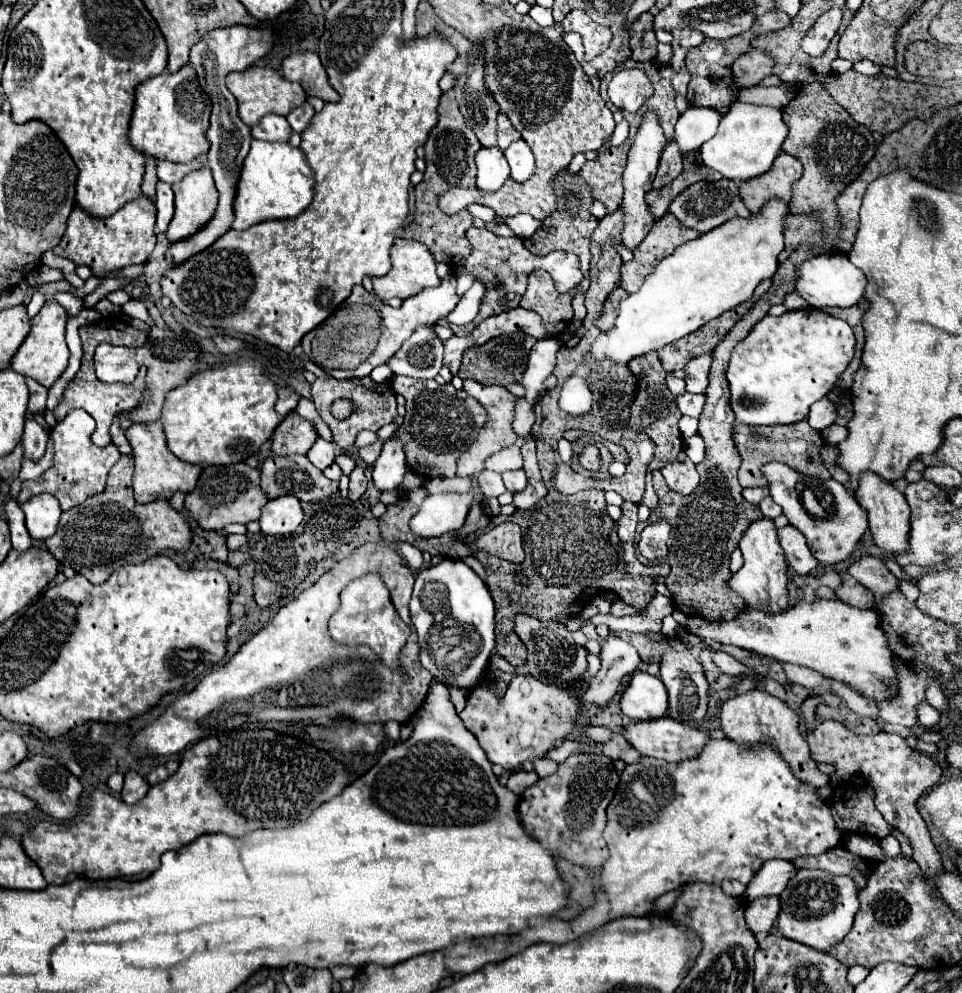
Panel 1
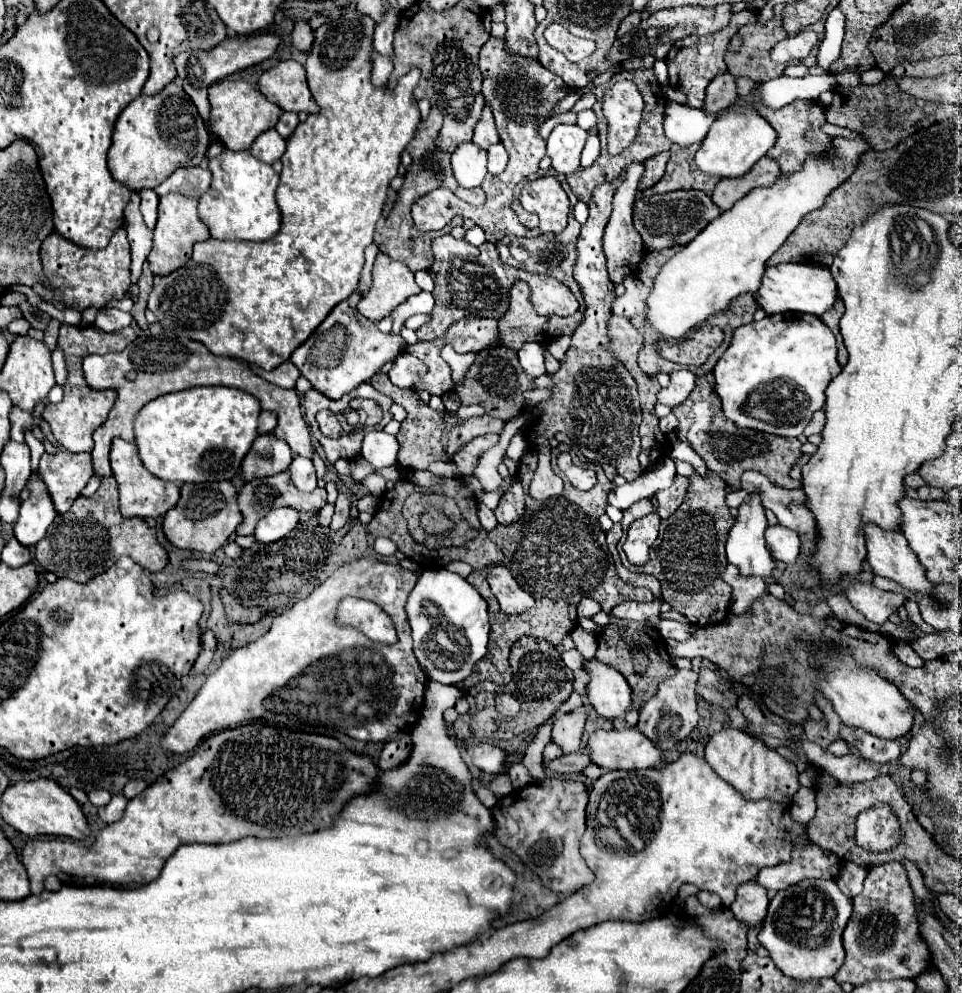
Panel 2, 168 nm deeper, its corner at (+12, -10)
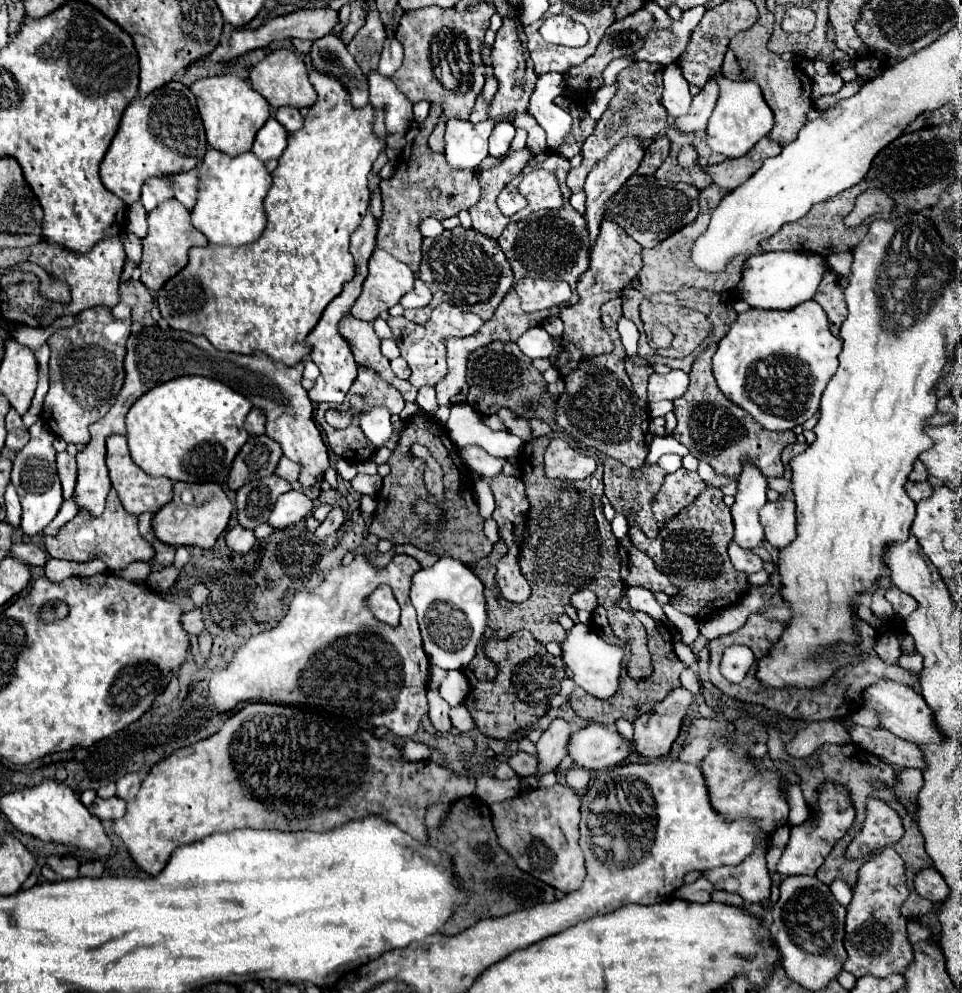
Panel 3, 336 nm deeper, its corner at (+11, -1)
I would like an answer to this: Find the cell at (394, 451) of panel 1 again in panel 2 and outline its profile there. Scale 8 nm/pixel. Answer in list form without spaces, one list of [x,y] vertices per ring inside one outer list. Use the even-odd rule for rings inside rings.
[[[385,431],[367,433],[363,439],[363,459],[369,461],[373,473],[397,463],[397,439]]]

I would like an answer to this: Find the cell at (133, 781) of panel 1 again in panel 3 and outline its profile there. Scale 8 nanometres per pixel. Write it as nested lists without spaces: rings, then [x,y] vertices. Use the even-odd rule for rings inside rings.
[[[116,796],[108,798],[108,800],[96,798],[96,802],[92,806],[88,806],[88,810],[92,816],[96,816],[100,820],[118,820],[126,812],[126,802],[116,798]]]

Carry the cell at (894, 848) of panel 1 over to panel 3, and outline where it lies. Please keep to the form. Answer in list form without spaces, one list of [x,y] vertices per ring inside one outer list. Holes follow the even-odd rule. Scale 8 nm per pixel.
[[[834,880],[832,884],[830,884],[830,892],[834,894],[834,898],[846,908],[848,904],[850,904],[850,900],[852,900],[852,890],[850,890],[850,886],[844,882],[844,880]]]

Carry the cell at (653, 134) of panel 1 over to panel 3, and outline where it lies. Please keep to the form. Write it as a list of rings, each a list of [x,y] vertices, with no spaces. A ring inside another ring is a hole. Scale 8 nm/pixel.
[[[604,220],[600,226],[596,244],[592,246],[590,268],[584,272],[584,276],[580,276],[580,280],[576,284],[576,292],[578,292],[580,300],[574,306],[560,308],[560,314],[558,314],[558,318],[564,322],[562,338],[572,348],[572,350],[568,350],[568,364],[564,368],[560,368],[560,376],[568,376],[570,372],[574,372],[578,368],[580,362],[584,362],[592,356],[612,352],[614,344],[602,326],[600,306],[604,302],[620,296],[622,288],[636,278],[640,268],[642,268],[640,244],[636,244],[632,238],[628,238],[628,234],[622,228],[618,228],[616,224]]]

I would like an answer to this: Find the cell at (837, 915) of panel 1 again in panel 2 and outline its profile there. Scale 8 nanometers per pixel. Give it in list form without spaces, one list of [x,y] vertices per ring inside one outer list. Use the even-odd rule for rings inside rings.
[[[805,879],[779,891],[769,901],[767,917],[757,935],[759,943],[769,951],[775,965],[789,977],[833,977],[845,961],[841,935],[851,917],[851,907],[851,899],[839,893],[835,881]]]

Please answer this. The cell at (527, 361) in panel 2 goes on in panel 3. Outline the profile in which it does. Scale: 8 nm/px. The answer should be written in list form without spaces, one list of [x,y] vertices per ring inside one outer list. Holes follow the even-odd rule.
[[[530,328],[520,340],[518,340],[520,350],[530,356],[530,358],[550,358],[552,350],[554,350],[554,342],[552,336],[542,328]]]

